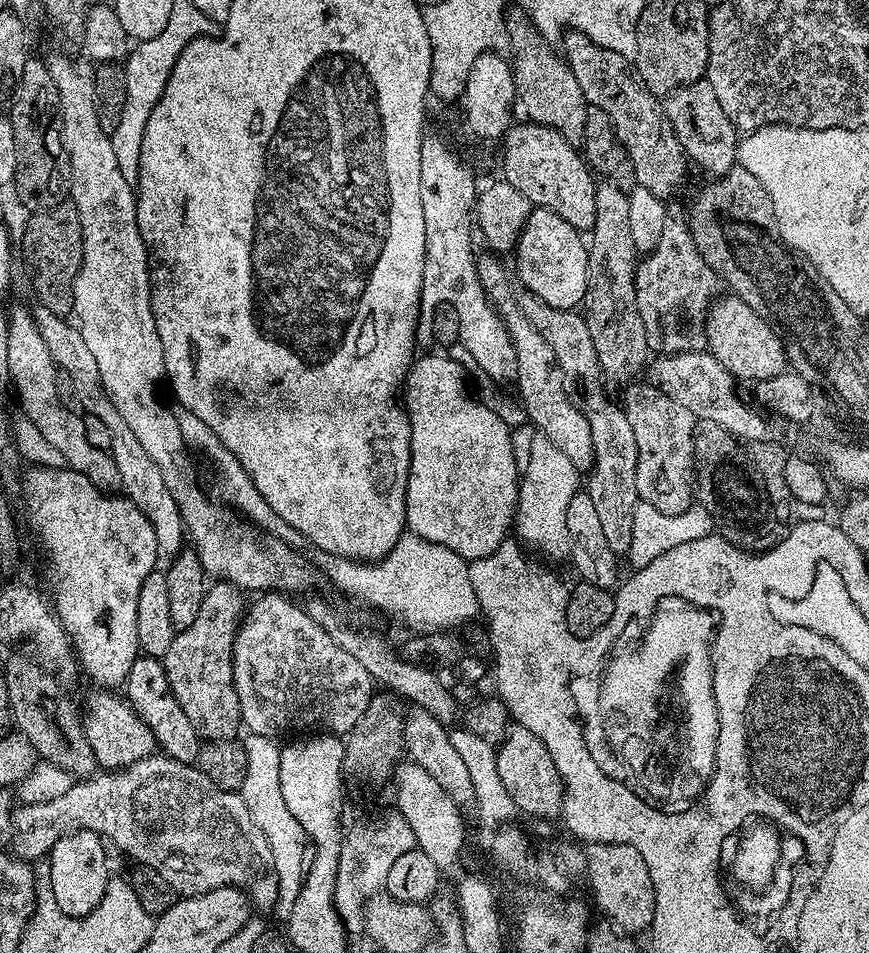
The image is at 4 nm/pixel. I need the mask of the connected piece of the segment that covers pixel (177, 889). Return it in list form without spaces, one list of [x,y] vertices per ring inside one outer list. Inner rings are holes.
[[[153,754],[142,758],[138,762],[134,762],[126,769],[110,770],[105,774],[96,774],[91,778],[84,778],[79,782],[72,782],[72,785],[67,788],[68,785],[48,799],[40,798],[35,802],[21,803],[19,807],[15,809],[14,845],[16,844],[16,849],[14,849],[14,855],[16,859],[40,862],[51,852],[54,842],[58,842],[58,838],[62,838],[67,832],[77,830],[97,832],[101,838],[107,838],[109,841],[112,839],[126,855],[133,856],[133,861],[135,861],[136,864],[145,864],[154,870],[158,870],[158,874],[162,874],[162,878],[166,878],[166,882],[170,882],[172,891],[181,897],[201,896],[210,890],[218,890],[219,888],[238,888],[248,897],[249,901],[251,901],[255,907],[257,904],[260,908],[268,908],[268,910],[275,909],[276,899],[278,898],[278,874],[276,873],[276,867],[272,865],[272,855],[270,854],[270,846],[266,846],[266,836],[262,834],[262,830],[258,830],[254,818],[250,818],[250,810],[246,810],[246,802],[240,797],[240,793],[227,792],[218,786],[214,786],[214,782],[210,782],[210,778],[206,778],[206,774],[202,774],[195,764],[183,764],[169,756]]]

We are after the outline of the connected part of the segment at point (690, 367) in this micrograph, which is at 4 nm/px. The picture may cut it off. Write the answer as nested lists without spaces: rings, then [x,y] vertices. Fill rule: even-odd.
[[[679,352],[673,356],[660,354],[651,361],[650,372],[651,368],[651,383],[661,388],[670,398],[674,398],[674,402],[686,406],[686,410],[690,410],[697,421],[712,418],[740,442],[769,439],[767,422],[754,409],[748,408],[747,402],[736,393],[736,377],[728,373],[726,366],[719,364],[711,352]]]

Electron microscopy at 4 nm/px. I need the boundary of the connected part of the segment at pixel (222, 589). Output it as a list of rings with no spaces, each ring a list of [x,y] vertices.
[[[209,583],[194,623],[176,633],[174,642],[170,642],[170,650],[166,650],[162,658],[178,706],[182,706],[186,718],[190,718],[194,730],[205,741],[233,739],[236,731],[242,728],[238,690],[234,690],[232,647],[236,629],[246,611],[244,596],[235,584]]]

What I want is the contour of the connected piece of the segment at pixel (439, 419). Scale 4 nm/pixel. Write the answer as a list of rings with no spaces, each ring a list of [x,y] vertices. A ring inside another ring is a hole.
[[[447,354],[422,356],[413,359],[402,385],[402,407],[410,422],[406,528],[411,535],[446,546],[464,560],[474,562],[486,558],[486,554],[494,554],[501,542],[509,539],[516,518],[521,469],[515,464],[511,446],[513,429],[503,415],[488,409],[479,399],[468,397],[463,366],[452,361]]]

